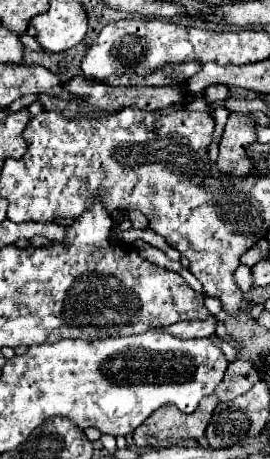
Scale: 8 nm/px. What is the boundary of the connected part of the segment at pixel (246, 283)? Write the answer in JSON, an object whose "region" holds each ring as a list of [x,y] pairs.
{"region":[[[240,265],[240,267],[236,269],[236,273],[234,273],[234,281],[238,283],[238,287],[240,287],[242,291],[250,291],[250,289],[252,289],[252,275],[250,275],[250,267]]]}

